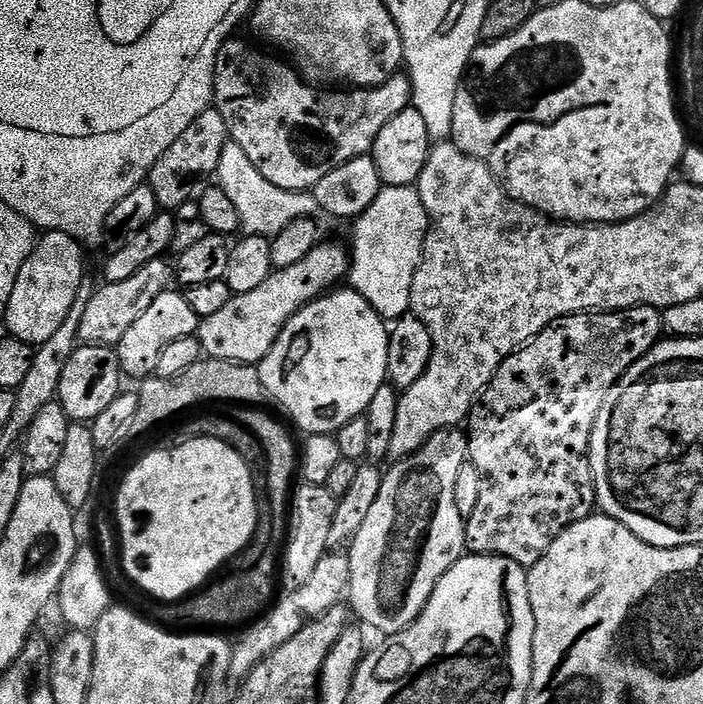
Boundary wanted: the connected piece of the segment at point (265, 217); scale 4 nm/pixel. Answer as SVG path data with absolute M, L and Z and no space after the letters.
M229 142L222 146L222 158L218 158L218 170L215 183L224 191L226 198L234 202L234 210L240 215L240 232L245 236L276 236L290 222L297 218L308 218L317 211L316 198L311 191L291 192L282 190L282 186L274 186L274 182L266 182L262 174L258 174L258 166L250 162L246 150L242 146Z

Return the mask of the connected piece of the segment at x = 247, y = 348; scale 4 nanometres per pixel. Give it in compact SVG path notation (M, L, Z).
M317 243L316 248L294 266L273 270L266 282L261 282L256 289L232 295L223 310L210 314L208 320L201 320L198 339L204 356L209 360L259 365L266 354L270 354L274 342L278 342L278 334L282 334L286 322L310 301L333 291L347 277L348 269L345 245L343 248L340 244Z

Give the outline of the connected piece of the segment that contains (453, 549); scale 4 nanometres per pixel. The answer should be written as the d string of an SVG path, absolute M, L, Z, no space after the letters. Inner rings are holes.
M449 430L434 434L414 455L395 461L391 465L393 468L383 473L382 490L378 490L370 515L346 552L350 562L346 596L349 601L352 599L351 611L383 634L395 634L409 628L430 602L430 594L434 594L434 586L438 586L442 574L465 555L466 517L458 514L454 486L458 470L466 463L469 463L467 435L460 430Z

